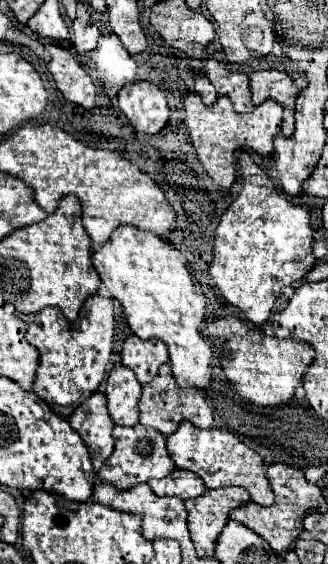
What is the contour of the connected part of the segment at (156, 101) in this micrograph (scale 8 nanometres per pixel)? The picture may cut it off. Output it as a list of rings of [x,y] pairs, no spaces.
[[[149,81],[125,85],[119,91],[119,109],[139,133],[155,135],[169,123],[165,93]]]

